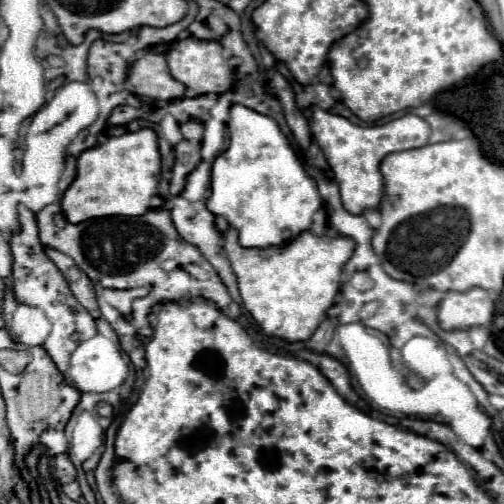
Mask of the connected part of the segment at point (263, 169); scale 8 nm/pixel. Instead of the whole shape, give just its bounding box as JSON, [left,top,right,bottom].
[207,104,321,248]

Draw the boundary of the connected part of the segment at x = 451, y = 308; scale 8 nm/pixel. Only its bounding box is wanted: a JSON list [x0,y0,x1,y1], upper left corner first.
[437,288,493,330]

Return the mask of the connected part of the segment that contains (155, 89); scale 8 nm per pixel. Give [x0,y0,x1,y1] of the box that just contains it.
[127,54,185,100]

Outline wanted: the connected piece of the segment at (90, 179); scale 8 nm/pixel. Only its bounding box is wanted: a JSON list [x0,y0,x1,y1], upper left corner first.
[61,128,161,224]

